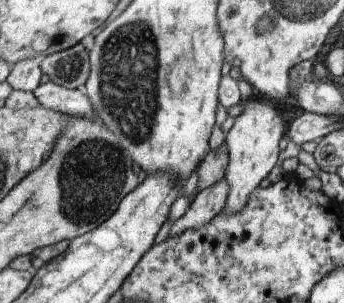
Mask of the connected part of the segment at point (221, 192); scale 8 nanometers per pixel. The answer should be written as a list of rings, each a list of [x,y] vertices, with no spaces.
[[[224,178],[214,186],[200,191],[191,202],[188,212],[173,224],[170,237],[177,237],[187,230],[209,223],[225,210],[230,189],[229,182]]]

